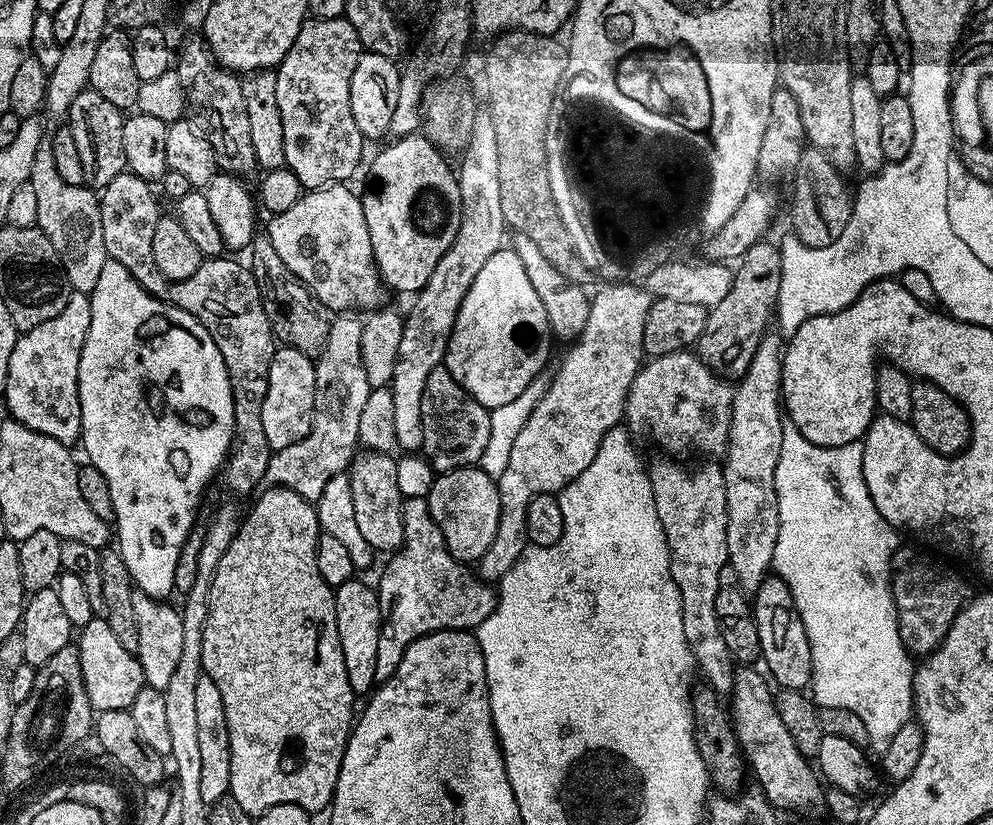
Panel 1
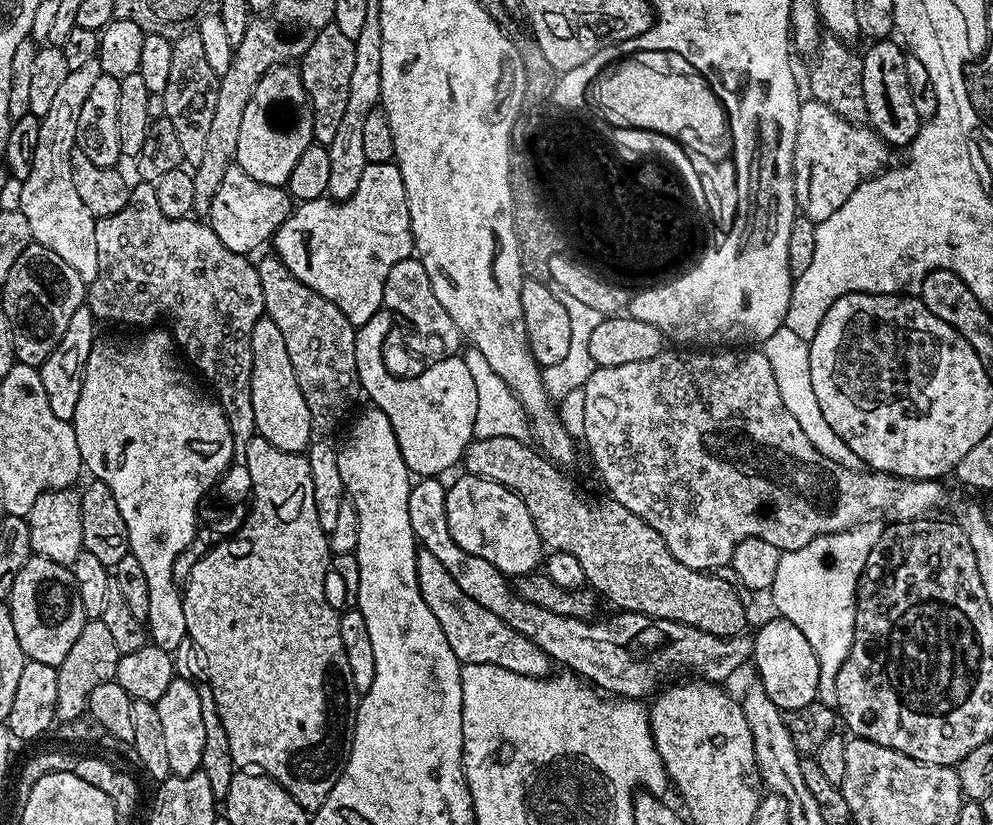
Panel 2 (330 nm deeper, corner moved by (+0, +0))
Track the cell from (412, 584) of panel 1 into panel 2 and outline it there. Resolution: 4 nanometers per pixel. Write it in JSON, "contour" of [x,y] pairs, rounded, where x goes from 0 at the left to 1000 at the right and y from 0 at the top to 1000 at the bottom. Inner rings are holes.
{"contour":[[[423,579],[416,585],[413,594],[413,638],[420,656],[433,667],[445,686],[449,686],[457,705],[461,705],[461,710],[465,710],[465,715],[481,730],[481,735],[489,735],[493,744],[502,744],[510,759],[518,759],[522,768],[530,768],[530,773],[541,781],[561,806],[568,805],[564,807],[587,822],[605,840],[648,850],[649,844],[656,845],[670,828],[668,824],[684,810],[694,810],[697,817],[706,817],[714,827],[732,827],[743,807],[754,804],[758,772],[753,768],[720,771],[687,754],[659,752],[646,742],[625,741],[620,744],[624,747],[616,747],[613,752],[583,752],[554,744],[554,739],[546,739],[546,735],[530,730],[520,719],[513,699],[493,686],[489,676],[481,676],[465,667],[465,662],[457,657],[449,633],[450,598],[448,583],[443,579]]]}

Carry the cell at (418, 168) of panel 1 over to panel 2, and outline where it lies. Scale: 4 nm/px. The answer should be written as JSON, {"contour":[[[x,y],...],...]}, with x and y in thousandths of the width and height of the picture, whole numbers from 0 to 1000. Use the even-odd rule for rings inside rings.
{"contour":[[[399,198],[371,199],[365,206],[365,221],[352,240],[339,245],[333,240],[307,242],[295,251],[293,262],[284,269],[276,287],[277,309],[302,342],[312,347],[324,361],[336,366],[354,394],[362,395],[373,390],[377,381],[387,373],[387,348],[389,332],[401,322],[401,318],[416,309],[415,275],[409,225],[405,221],[403,202]]]}

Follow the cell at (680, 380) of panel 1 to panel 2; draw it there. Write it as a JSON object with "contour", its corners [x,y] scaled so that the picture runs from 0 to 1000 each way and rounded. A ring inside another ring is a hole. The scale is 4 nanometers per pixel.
{"contour":[[[705,424],[701,427],[664,427],[659,434],[651,439],[634,439],[630,444],[610,444],[599,446],[594,458],[588,465],[590,507],[588,508],[587,535],[592,536],[592,548],[612,590],[611,600],[621,606],[630,618],[642,623],[671,657],[675,672],[687,681],[687,686],[695,686],[704,693],[720,695],[722,691],[732,690],[737,682],[737,673],[741,661],[751,652],[767,652],[767,657],[775,657],[775,662],[784,664],[787,670],[799,669],[816,657],[820,652],[847,645],[853,640],[860,640],[863,635],[877,632],[877,625],[891,625],[891,632],[930,630],[933,623],[939,623],[942,616],[954,617],[957,600],[950,592],[947,582],[911,582],[908,577],[898,577],[895,572],[869,570],[862,572],[861,566],[853,567],[828,550],[812,531],[810,519],[804,516],[800,502],[792,497],[792,487],[788,487],[788,478],[783,478],[783,463],[779,458],[779,448],[775,439],[771,439],[768,425],[765,424]]]}

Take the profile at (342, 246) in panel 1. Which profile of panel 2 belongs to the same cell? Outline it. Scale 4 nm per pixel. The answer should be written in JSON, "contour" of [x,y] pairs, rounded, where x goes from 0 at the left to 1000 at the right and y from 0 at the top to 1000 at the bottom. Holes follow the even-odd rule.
{"contour":[[[235,201],[230,204],[228,211],[225,212],[224,221],[221,222],[220,230],[213,241],[211,255],[207,258],[207,267],[212,272],[216,284],[220,284],[220,288],[224,293],[224,298],[228,298],[228,303],[254,308],[257,301],[264,299],[269,291],[271,295],[277,287],[284,269],[288,269],[288,264],[293,262],[295,251],[296,244],[285,227],[277,228],[271,223],[256,221],[256,216],[252,216],[252,211],[248,211],[248,206]]]}

